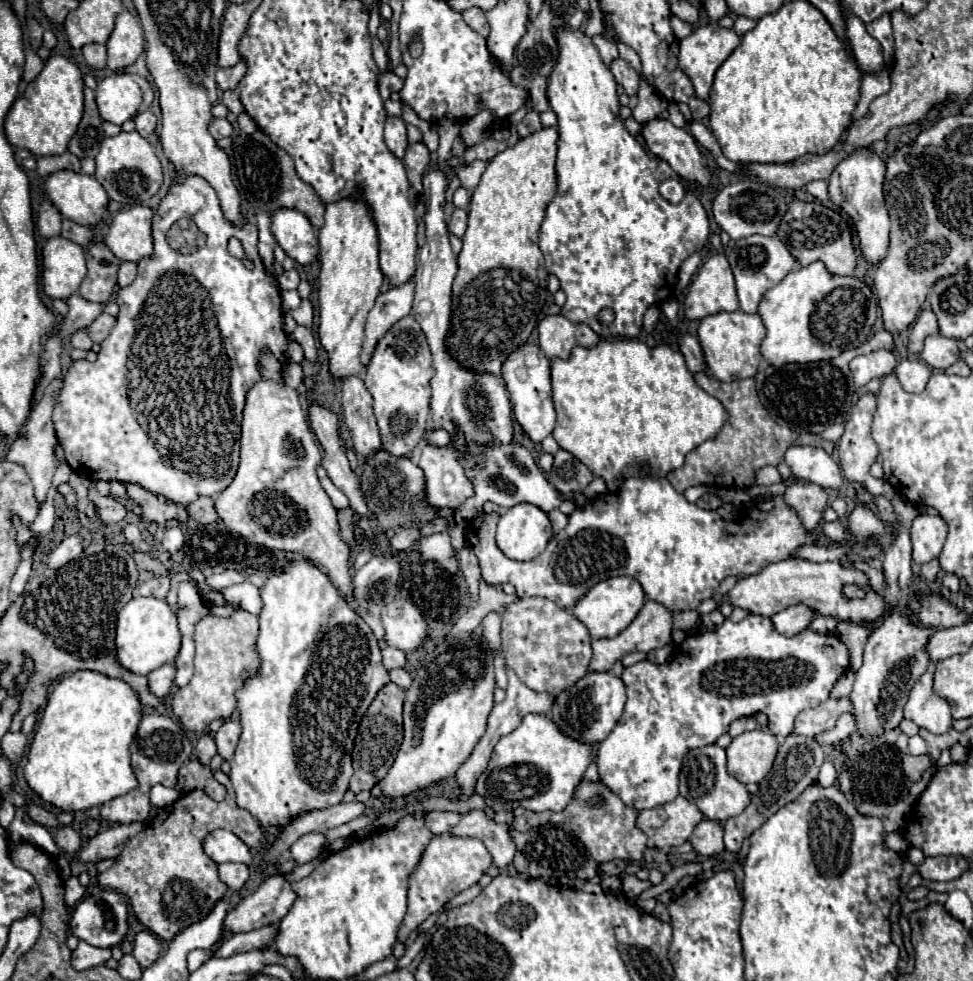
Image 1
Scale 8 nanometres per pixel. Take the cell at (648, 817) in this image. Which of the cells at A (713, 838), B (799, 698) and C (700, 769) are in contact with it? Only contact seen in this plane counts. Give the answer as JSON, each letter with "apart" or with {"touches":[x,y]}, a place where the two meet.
{"A":{"touches":[693,830]},"B":{"touches":[659,805]},"C":{"touches":[693,803]}}

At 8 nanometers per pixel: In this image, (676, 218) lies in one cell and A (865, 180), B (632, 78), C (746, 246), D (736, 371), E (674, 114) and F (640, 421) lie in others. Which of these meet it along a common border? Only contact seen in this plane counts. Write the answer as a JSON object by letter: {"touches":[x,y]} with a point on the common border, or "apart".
{"A":"apart","B":{"touches":[613,76]},"C":"apart","D":"apart","E":"apart","F":{"touches":[618,337]}}

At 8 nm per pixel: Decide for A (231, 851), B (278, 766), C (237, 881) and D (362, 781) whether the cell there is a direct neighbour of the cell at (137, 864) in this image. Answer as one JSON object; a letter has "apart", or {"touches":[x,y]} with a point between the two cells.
{"A":{"touches":[223,829]},"B":{"touches":[246,809]},"C":{"touches":[221,879]},"D":"apart"}

